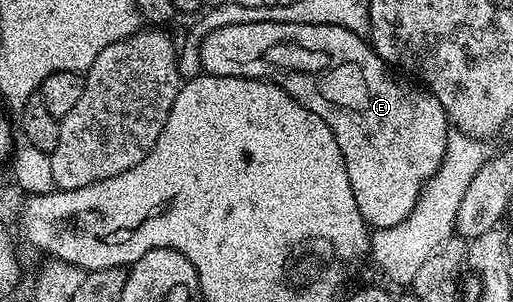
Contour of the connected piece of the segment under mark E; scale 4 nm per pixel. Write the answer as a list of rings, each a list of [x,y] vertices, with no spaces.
[[[229,24],[209,32],[199,51],[203,74],[270,80],[274,86],[293,96],[297,104],[325,120],[329,132],[333,132],[337,140],[337,148],[341,148],[349,172],[349,184],[353,184],[353,200],[357,200],[357,208],[368,227],[380,230],[401,224],[401,220],[413,210],[425,183],[441,168],[449,133],[447,113],[441,108],[441,100],[410,81],[398,82],[391,75],[394,74],[392,67],[377,56],[370,41],[362,34],[354,34],[349,28],[333,24]]]

